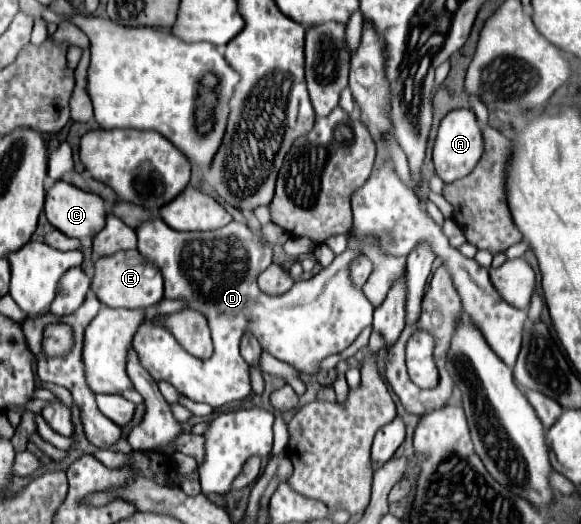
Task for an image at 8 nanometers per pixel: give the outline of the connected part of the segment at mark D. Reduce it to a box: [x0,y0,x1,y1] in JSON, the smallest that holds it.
[133,216,373,408]

